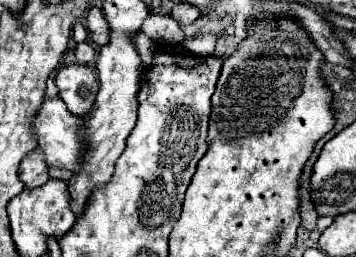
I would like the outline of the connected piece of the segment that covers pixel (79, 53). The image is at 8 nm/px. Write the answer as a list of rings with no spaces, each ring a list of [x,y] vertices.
[[[78,43],[74,53],[78,62],[82,64],[89,64],[96,59],[96,51],[92,49],[90,43]]]

